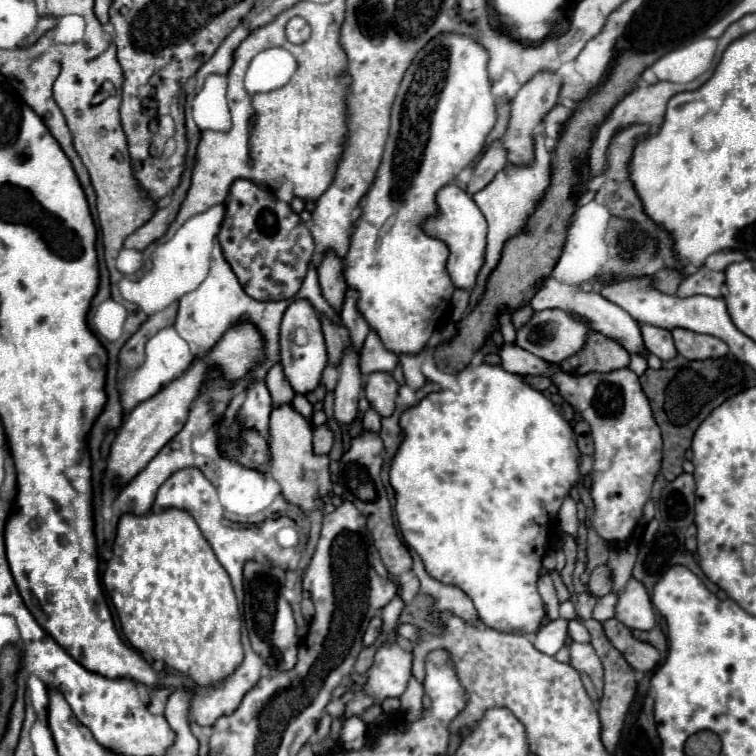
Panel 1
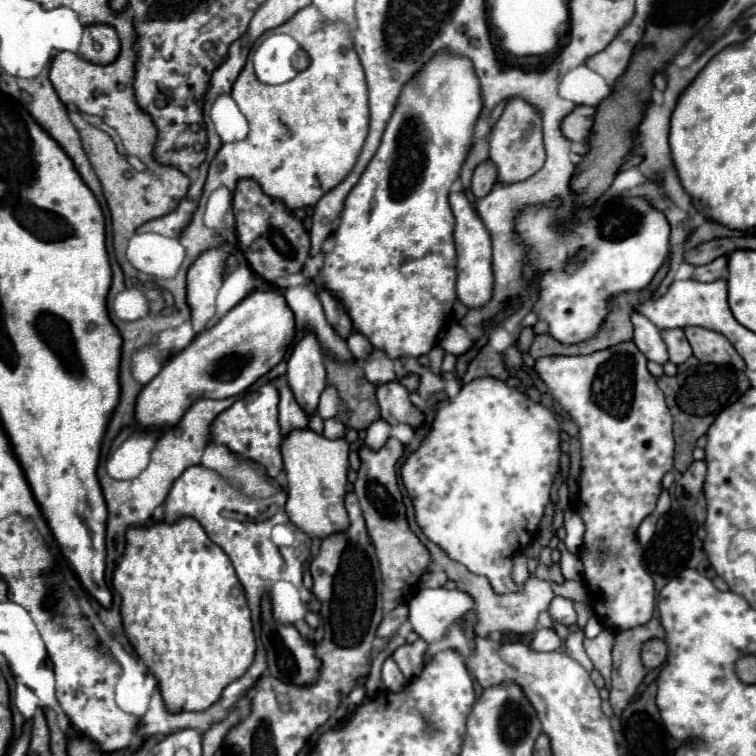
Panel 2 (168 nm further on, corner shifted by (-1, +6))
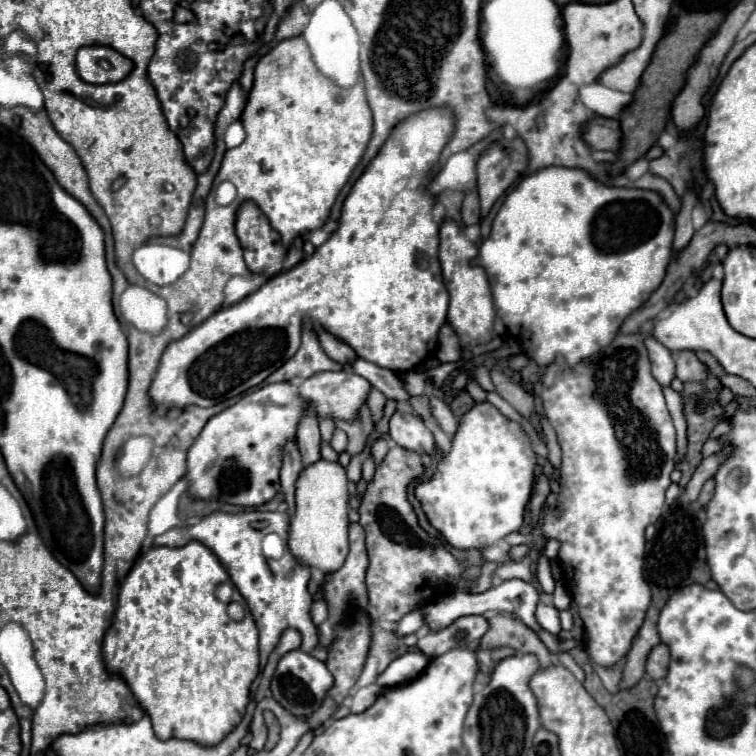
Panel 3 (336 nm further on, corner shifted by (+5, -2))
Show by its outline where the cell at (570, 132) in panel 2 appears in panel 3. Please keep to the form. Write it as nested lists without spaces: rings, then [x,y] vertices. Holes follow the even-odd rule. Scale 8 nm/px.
[[[593,118],[585,130],[585,142],[593,150],[613,150],[617,152],[621,148],[621,124],[615,118]]]

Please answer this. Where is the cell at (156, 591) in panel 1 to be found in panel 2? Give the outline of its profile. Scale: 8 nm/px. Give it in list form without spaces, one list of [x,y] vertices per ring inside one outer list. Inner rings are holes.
[[[183,516],[183,518],[175,520],[173,524],[149,522],[145,526],[131,526],[131,528],[127,528],[127,536],[125,538],[127,538],[127,546],[125,546],[123,558],[119,560],[119,564],[117,564],[115,572],[113,572],[113,578],[111,578],[113,588],[119,592],[119,596],[123,600],[121,602],[121,616],[123,616],[125,634],[129,636],[131,644],[135,646],[135,652],[139,654],[139,658],[143,658],[143,662],[147,664],[151,674],[157,678],[161,694],[163,694],[163,700],[165,700],[165,706],[171,712],[179,712],[179,710],[199,712],[199,710],[205,710],[213,702],[219,700],[223,688],[229,682],[233,682],[235,678],[241,678],[247,672],[247,668],[253,662],[253,654],[255,654],[255,636],[253,636],[253,626],[251,626],[251,614],[249,614],[249,608],[247,608],[247,600],[245,600],[241,590],[239,590],[237,596],[233,594],[233,588],[239,588],[239,580],[235,576],[235,570],[233,570],[227,554],[219,546],[215,546],[215,542],[209,540],[209,536],[201,528],[201,524],[195,518],[189,518],[189,516]]]

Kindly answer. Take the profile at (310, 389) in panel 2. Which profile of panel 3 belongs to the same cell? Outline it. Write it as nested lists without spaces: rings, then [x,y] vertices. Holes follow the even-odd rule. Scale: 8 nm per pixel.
[[[307,410],[307,414],[299,422],[297,446],[303,458],[303,466],[311,466],[313,462],[321,460],[321,436],[319,436],[319,424],[313,410]]]

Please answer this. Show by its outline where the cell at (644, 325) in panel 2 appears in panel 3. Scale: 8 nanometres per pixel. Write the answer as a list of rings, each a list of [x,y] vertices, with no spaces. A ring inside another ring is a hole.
[[[649,336],[645,340],[645,346],[649,350],[649,360],[651,360],[651,372],[655,376],[655,380],[661,386],[669,386],[671,380],[675,378],[675,360],[671,356],[671,352],[659,344],[653,336]]]

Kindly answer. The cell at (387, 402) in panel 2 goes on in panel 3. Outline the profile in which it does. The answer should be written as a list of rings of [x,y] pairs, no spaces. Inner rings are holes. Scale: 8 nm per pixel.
[[[399,406],[389,420],[389,436],[401,448],[417,454],[433,454],[437,448],[431,430],[415,412],[407,410],[405,406]]]

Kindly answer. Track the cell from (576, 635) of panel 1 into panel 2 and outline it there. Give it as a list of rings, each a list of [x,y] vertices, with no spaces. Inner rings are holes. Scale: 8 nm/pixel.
[[[555,596],[551,606],[549,606],[549,614],[553,620],[565,624],[565,626],[573,626],[577,624],[577,612],[573,608],[573,602],[567,600],[567,598],[559,598]]]

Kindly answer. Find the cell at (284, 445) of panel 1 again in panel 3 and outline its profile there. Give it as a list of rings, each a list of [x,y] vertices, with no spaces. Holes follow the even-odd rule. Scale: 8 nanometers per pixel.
[[[319,460],[307,468],[303,468],[299,480],[297,480],[297,510],[289,524],[289,550],[293,558],[309,568],[319,568],[321,572],[335,572],[343,566],[347,552],[349,552],[349,540],[347,540],[347,476],[339,462],[327,462]]]

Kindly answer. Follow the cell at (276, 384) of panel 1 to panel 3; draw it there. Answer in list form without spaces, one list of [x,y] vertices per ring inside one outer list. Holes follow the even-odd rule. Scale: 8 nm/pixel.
[[[291,440],[285,446],[285,456],[283,456],[283,468],[281,468],[281,490],[285,496],[285,502],[289,506],[287,514],[293,516],[295,512],[295,482],[299,478],[303,470],[303,462],[301,462],[301,454],[297,444]]]

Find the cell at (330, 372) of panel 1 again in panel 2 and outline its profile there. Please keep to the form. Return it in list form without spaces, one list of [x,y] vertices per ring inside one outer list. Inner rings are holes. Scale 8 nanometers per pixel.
[[[327,386],[321,394],[317,412],[321,414],[323,420],[327,420],[327,418],[335,418],[339,414],[339,408],[341,408],[341,398],[339,398],[337,390],[333,386]]]

